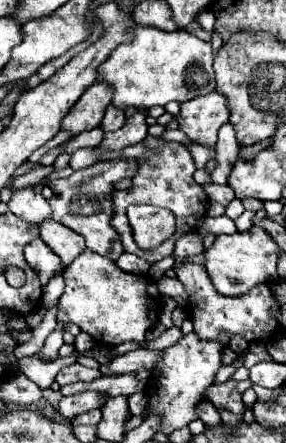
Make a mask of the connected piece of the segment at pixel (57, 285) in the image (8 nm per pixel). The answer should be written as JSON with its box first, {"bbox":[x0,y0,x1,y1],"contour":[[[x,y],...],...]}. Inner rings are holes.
{"bbox":[41,274,65,308],"contour":[[[57,274],[55,278],[51,278],[51,280],[49,280],[49,284],[43,288],[43,298],[41,298],[43,306],[45,306],[45,308],[49,308],[51,304],[55,304],[55,302],[61,298],[63,288],[65,288],[63,276],[59,276],[59,274]]]}

